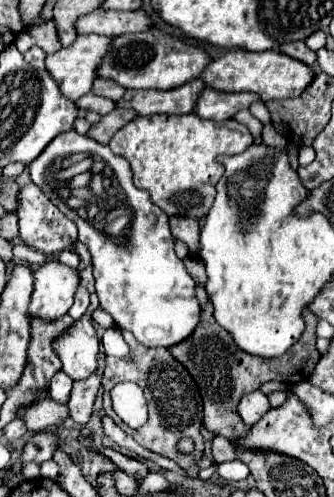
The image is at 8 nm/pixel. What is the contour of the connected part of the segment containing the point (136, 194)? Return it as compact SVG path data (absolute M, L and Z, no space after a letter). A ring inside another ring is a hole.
M75 130L55 136L51 144L47 144L45 152L41 152L31 164L31 180L45 192L45 196L67 216L71 218L79 228L79 242L83 242L89 248L91 260L93 260L93 276L95 276L95 292L99 298L99 304L105 312L109 312L115 320L115 324L123 330L133 332L133 336L147 348L171 348L183 340L187 340L201 316L199 302L195 298L195 280L185 270L183 262L173 252L173 236L169 232L167 214L151 202L151 196L147 190L135 188L131 180L131 168L127 166L127 160L115 156L109 146L99 144L87 136L77 134ZM73 154L93 154L95 158L103 158L103 162L113 170L117 182L121 182L121 188L127 196L127 202L133 208L133 220L119 236L105 236L101 230L93 228L87 220L79 218L61 198L59 194L49 188L45 176L49 166L57 160L65 160Z

